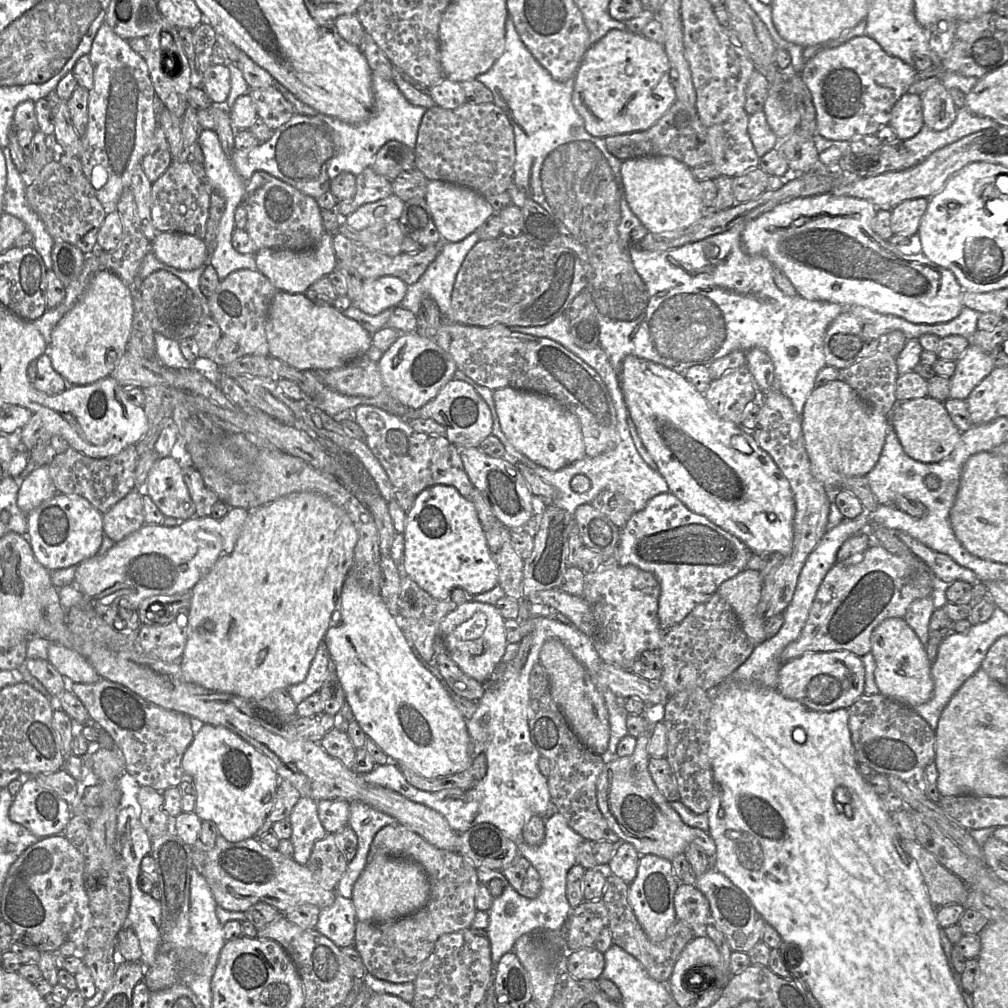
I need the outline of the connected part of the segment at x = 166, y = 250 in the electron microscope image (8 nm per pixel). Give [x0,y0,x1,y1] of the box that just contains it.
[151,232,208,270]

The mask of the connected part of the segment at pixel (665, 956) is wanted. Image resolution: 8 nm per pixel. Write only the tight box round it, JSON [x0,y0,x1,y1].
[602,874,695,984]

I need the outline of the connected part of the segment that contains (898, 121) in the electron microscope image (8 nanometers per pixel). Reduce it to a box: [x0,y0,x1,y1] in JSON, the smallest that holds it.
[889,93,925,141]

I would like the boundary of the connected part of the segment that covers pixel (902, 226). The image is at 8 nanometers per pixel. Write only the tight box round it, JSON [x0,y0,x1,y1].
[891,199,929,235]

